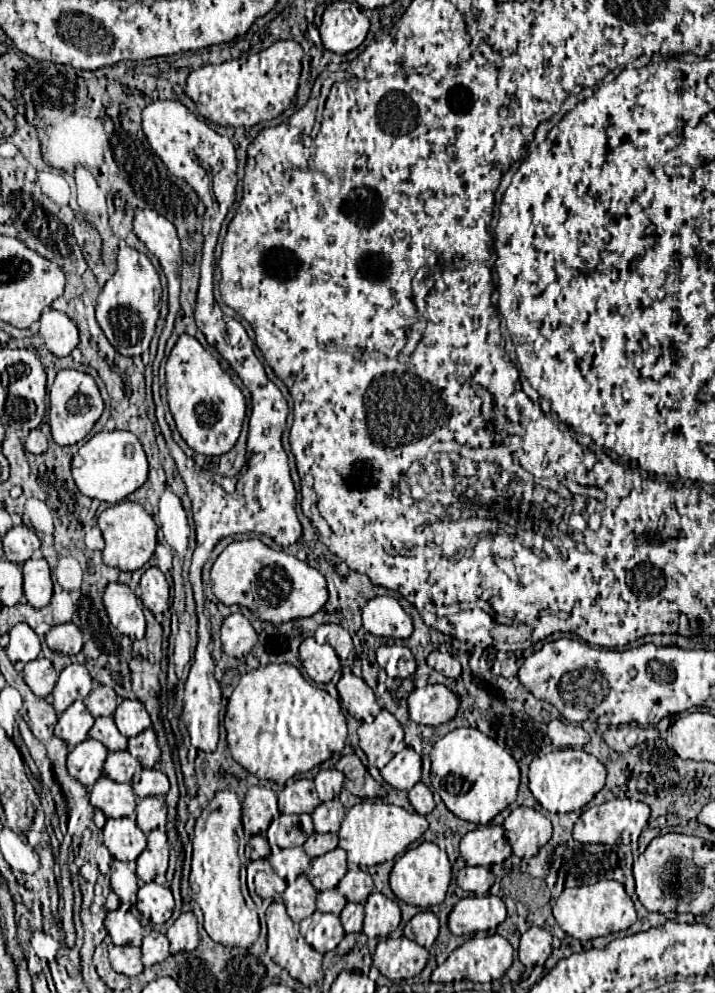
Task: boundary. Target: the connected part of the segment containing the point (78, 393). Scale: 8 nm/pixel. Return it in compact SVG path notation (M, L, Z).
M63 369L57 373L55 383L49 391L49 425L51 435L57 445L75 445L81 439L87 437L87 433L93 429L95 421L103 413L103 399L99 395L99 387L95 379L77 369Z

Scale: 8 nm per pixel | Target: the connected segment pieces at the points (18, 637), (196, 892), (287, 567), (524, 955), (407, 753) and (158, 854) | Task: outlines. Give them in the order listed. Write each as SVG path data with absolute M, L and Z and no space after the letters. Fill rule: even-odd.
M17 623L9 631L9 645L5 647L5 651L13 663L15 661L27 663L27 661L33 661L41 653L41 643L35 631L27 627L27 623Z
M219 791L203 809L193 833L193 861L189 875L191 897L203 911L203 927L207 935L225 947L249 947L259 937L259 917L246 883L249 860L244 852L247 843L244 826L243 802L241 807L235 793Z
M259 539L233 541L217 557L211 569L213 595L223 605L241 605L255 613L259 621L269 621L281 625L299 617L311 617L323 609L327 603L327 581L325 577L299 561L293 555L275 551L261 543ZM253 585L255 585L255 605L253 605Z
M531 927L521 935L519 959L525 967L543 965L551 955L551 933L541 927Z
M405 747L381 769L381 777L395 789L409 791L421 779L421 757Z
M151 831L147 837L147 847L137 857L137 877L145 883L153 881L157 875L163 875L167 871L169 861L169 847L167 837L161 831Z

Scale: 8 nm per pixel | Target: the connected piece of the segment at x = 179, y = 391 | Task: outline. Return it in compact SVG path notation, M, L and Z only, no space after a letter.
M183 333L177 339L167 359L165 387L177 431L193 451L223 455L237 443L245 419L245 397L229 373L221 369L219 361L195 337Z

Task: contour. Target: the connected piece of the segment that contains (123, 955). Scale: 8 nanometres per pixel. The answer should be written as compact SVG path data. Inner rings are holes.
M111 945L109 947L109 961L113 965L113 969L117 973L123 975L139 975L143 971L143 963L141 963L141 949L133 947L133 945Z

